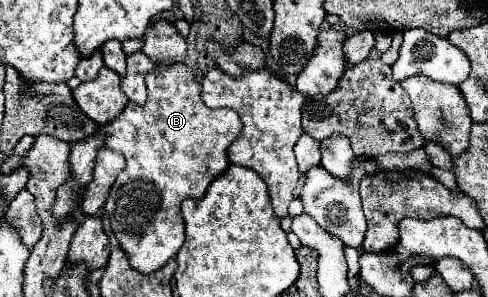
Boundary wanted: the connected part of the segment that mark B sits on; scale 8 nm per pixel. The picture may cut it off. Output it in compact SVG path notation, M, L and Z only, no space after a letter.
M183 63L169 67L157 67L145 75L147 85L147 103L127 103L121 115L111 121L107 127L101 127L105 133L105 145L113 151L119 151L127 159L127 167L119 173L111 195L105 203L105 211L111 219L111 227L127 251L131 267L143 273L151 273L175 257L181 245L185 243L185 225L181 217L183 199L201 199L209 183L219 177L227 167L227 149L243 133L243 121L233 109L209 109L201 99L201 85L195 83L195 73L191 73Z

